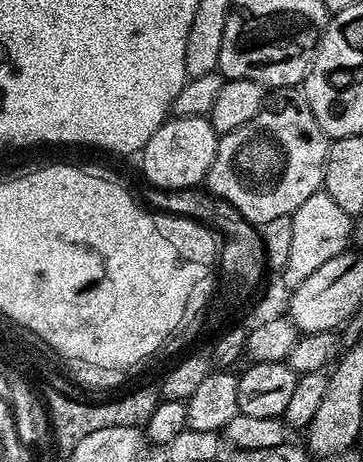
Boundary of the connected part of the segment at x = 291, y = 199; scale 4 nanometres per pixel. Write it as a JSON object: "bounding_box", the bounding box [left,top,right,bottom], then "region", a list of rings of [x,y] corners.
{"bounding_box":[206,88,329,224],"region":[[[280,88],[276,94],[265,101],[264,106],[254,116],[242,124],[242,128],[234,128],[234,132],[220,135],[218,152],[214,156],[214,164],[210,164],[206,179],[206,189],[217,194],[222,200],[234,204],[238,212],[247,222],[263,224],[278,216],[290,216],[314,191],[324,185],[324,165],[329,139],[322,132],[318,120],[314,120],[314,112],[310,112],[310,104],[303,93],[296,88]]]}

